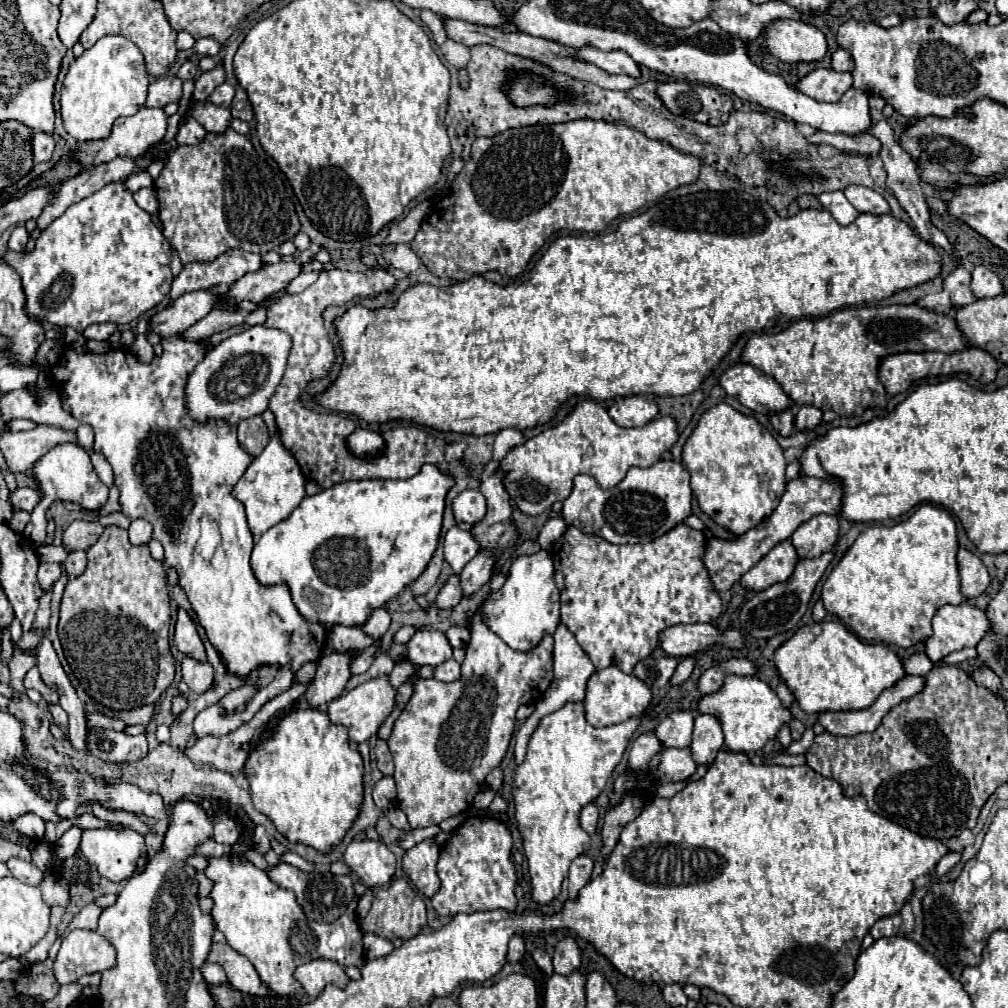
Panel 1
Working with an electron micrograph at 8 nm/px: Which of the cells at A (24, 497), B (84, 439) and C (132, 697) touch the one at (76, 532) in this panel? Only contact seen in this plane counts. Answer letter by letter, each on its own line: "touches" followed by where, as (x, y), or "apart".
A: apart
B: apart
C: touches (97, 539)

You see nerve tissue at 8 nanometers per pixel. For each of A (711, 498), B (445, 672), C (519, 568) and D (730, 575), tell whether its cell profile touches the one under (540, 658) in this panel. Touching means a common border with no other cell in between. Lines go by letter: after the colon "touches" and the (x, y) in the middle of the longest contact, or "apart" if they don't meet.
A: apart
B: touches (449, 681)
C: touches (507, 644)
D: apart

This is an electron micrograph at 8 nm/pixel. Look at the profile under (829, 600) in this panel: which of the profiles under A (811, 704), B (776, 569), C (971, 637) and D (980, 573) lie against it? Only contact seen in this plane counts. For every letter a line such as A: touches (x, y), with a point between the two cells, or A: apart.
A: touches (864, 640)
B: apart
C: touches (935, 614)
D: touches (959, 575)

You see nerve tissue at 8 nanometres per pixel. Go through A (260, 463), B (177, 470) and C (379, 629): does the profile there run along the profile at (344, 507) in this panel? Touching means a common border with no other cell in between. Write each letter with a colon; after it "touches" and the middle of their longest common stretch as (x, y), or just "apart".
A: touches (281, 520)
B: touches (280, 584)
C: touches (371, 614)

